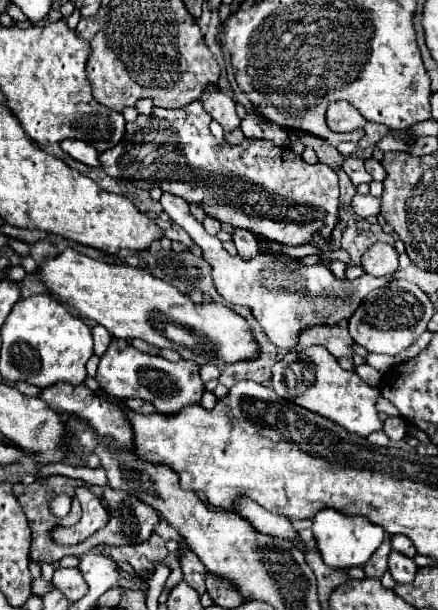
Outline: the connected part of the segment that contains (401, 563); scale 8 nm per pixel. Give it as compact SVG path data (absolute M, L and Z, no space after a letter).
M392 550L390 556L388 556L388 572L392 574L392 578L398 582L398 584L408 584L414 580L414 574L416 574L418 566L414 564L412 558Z

